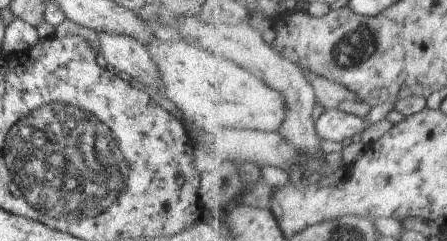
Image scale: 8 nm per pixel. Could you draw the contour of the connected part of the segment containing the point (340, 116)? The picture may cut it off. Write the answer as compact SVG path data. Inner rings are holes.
M381 104L371 107L366 117L358 117L354 114L338 109L325 111L317 120L319 136L330 142L344 142L346 138L352 138L356 134L362 134L366 128L376 124L378 120L384 120L386 114L393 109L392 104Z

